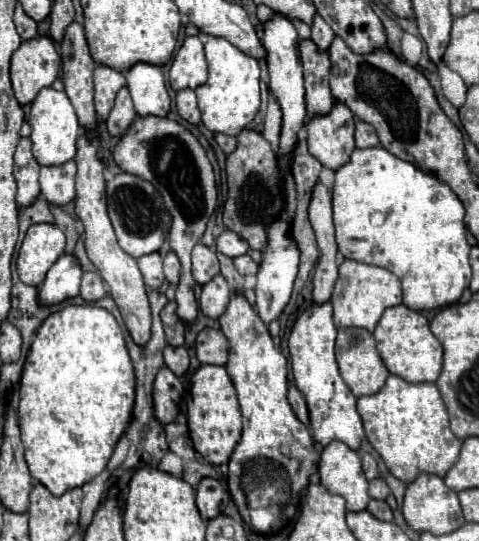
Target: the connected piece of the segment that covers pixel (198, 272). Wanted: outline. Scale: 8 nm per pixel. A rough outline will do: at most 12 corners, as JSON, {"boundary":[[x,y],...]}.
{"boundary":[[192,250],[192,276],[204,286],[220,272],[216,252]]}

